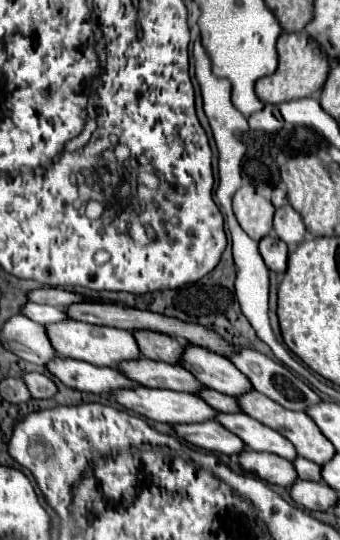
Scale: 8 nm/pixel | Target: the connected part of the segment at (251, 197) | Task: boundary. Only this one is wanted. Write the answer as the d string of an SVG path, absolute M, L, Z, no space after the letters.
M243 184L233 196L233 212L239 226L259 242L273 228L273 204L259 196L251 184Z

